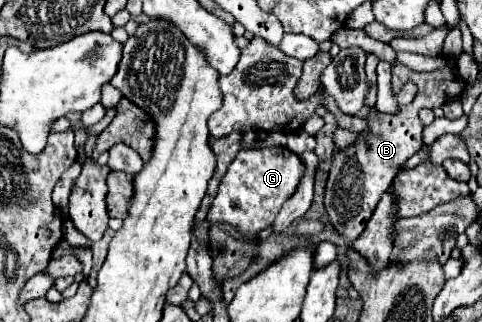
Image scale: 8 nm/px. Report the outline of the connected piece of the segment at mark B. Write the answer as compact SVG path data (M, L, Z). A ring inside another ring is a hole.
M341 28L333 36L333 42L339 48L361 46L363 50L375 54L379 60L389 62L393 66L393 92L395 94L401 90L403 82L415 82L419 86L419 94L415 96L415 100L411 104L399 108L399 114L389 116L389 114L381 114L377 110L371 110L371 116L367 120L369 130L361 134L361 140L355 146L339 150L339 154L333 158L333 166L331 166L331 172L329 172L329 178L327 178L327 186L325 186L325 200L323 200L323 204L325 204L325 210L329 214L329 222L335 226L335 230L347 242L353 242L365 230L367 220L371 218L379 198L391 186L393 178L399 174L399 170L405 166L405 162L423 146L423 142L421 142L423 124L417 124L419 110L421 108L443 106L445 100L457 98L465 90L465 82L455 72L453 90L445 90L445 78L453 76L453 66L447 66L445 70L437 70L437 72L423 72L423 74L413 72L407 66L395 64L395 50L389 44L383 44L379 40L369 38L363 30ZM361 164L365 164L365 176L361 174ZM353 172L357 172L357 176Z

